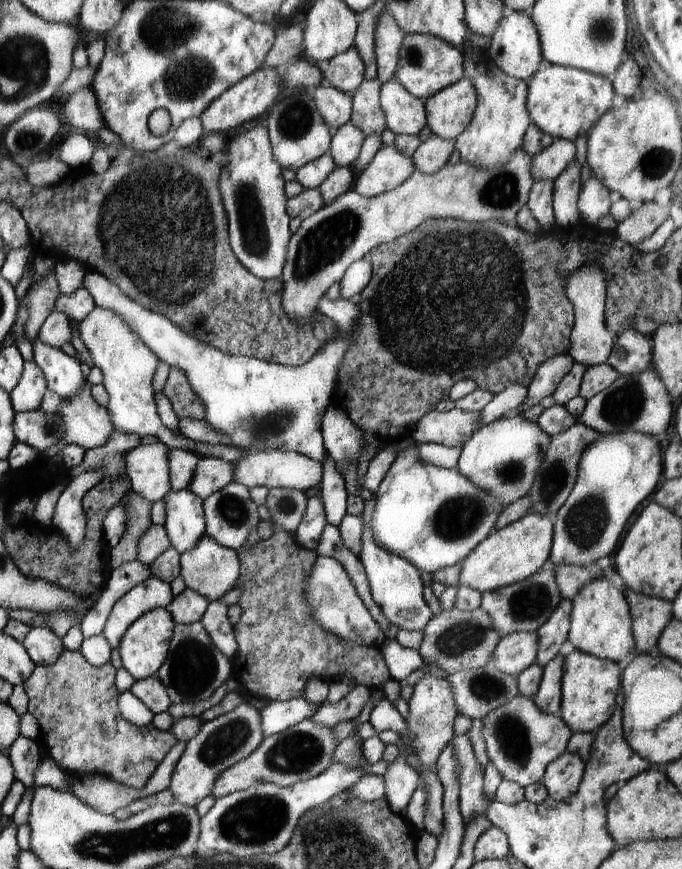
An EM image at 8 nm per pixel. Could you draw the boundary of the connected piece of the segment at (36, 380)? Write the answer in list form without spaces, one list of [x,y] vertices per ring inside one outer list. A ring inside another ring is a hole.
[[[25,362],[21,380],[10,394],[15,413],[39,410],[47,389],[43,370],[34,362]]]

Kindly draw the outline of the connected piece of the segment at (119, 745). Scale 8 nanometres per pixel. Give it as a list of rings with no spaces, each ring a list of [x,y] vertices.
[[[63,649],[54,664],[36,665],[34,674],[22,684],[29,700],[27,712],[36,718],[40,726],[40,740],[45,746],[47,756],[54,759],[68,775],[79,777],[79,774],[97,774],[110,778],[122,786],[142,788],[150,782],[160,762],[178,740],[176,736],[172,736],[172,732],[162,732],[152,723],[138,726],[128,722],[122,714],[118,714],[116,674],[118,672],[111,662],[95,667],[84,658],[80,651],[70,652]]]

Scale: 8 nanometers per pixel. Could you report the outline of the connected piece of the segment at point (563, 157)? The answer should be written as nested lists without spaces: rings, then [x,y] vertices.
[[[555,139],[550,146],[532,155],[530,170],[535,181],[554,180],[568,164],[575,160],[576,146],[573,141]]]

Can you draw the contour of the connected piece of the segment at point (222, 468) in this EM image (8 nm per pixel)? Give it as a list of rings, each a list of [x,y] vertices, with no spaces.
[[[200,457],[191,484],[188,486],[189,491],[202,500],[208,499],[208,496],[220,491],[233,481],[235,462],[213,457]]]

